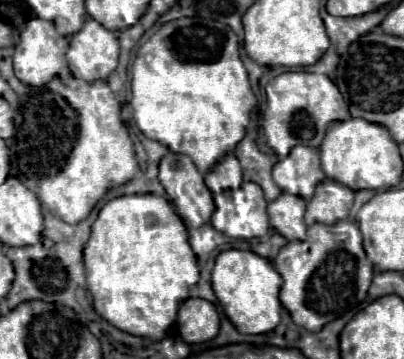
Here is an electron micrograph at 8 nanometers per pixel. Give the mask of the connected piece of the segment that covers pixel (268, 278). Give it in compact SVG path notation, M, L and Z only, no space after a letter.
M228 249L216 257L216 265L212 271L214 293L228 319L244 335L268 333L280 323L280 313L282 313L282 305L278 299L280 285L282 285L282 277L280 273L276 273L272 261L252 251Z

